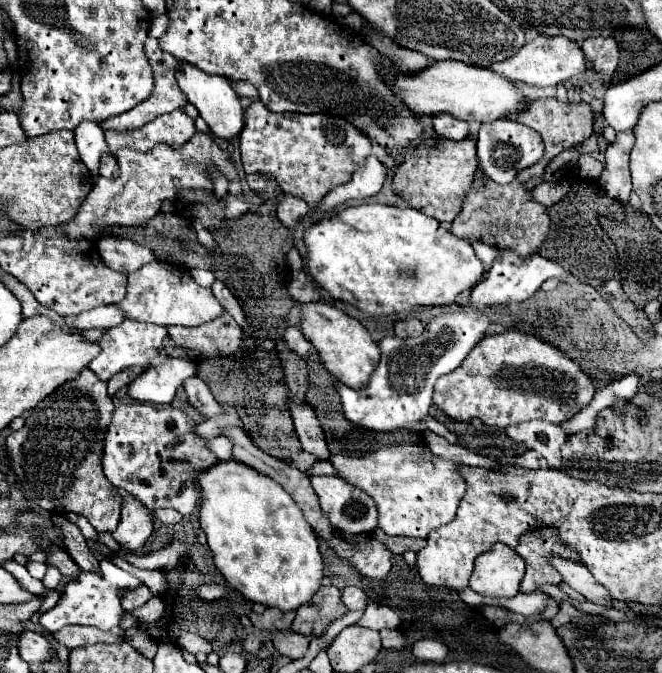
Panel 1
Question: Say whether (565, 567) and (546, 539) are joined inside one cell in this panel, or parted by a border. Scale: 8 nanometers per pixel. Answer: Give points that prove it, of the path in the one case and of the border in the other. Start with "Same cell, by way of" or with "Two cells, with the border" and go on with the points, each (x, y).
Two cells, with the border (562, 580), (561, 574), (551, 565), (551, 563), (549, 563), (550, 556), (558, 555), (564, 557), (565, 559), (570, 559), (571, 561), (580, 560)

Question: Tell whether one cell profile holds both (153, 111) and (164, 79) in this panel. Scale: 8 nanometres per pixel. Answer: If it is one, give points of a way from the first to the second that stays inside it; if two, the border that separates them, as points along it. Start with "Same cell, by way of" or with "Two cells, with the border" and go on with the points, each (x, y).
Same cell, by way of (162, 95)

